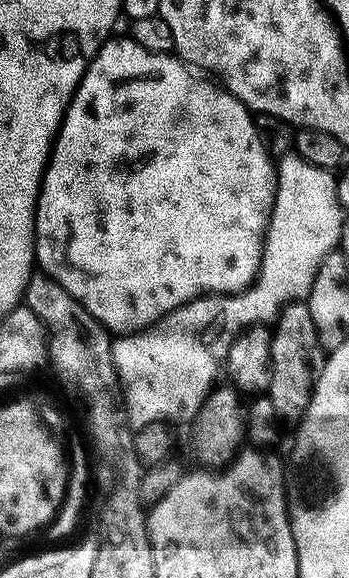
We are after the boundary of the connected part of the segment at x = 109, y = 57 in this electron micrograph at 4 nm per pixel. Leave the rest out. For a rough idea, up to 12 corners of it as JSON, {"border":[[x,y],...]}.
{"border":[[131,38],[52,142],[35,263],[109,333],[255,280],[253,113]]}

